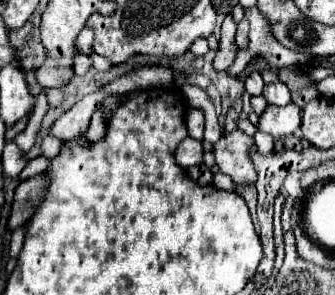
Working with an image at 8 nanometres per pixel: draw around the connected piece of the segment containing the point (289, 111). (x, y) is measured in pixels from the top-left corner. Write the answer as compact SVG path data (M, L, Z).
M290 102L286 106L266 106L266 110L260 114L258 130L270 134L274 140L282 140L292 136L302 124L300 108Z

